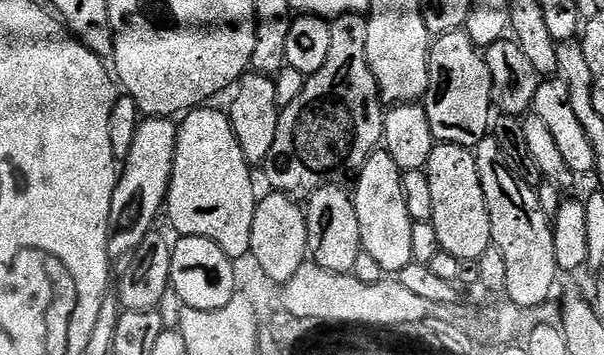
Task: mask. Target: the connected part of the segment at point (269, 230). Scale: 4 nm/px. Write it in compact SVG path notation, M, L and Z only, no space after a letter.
M267 192L267 197L254 206L252 219L252 243L249 256L254 257L258 269L278 287L285 285L302 265L307 264L310 244L308 243L308 223L306 210L295 198L285 193Z

